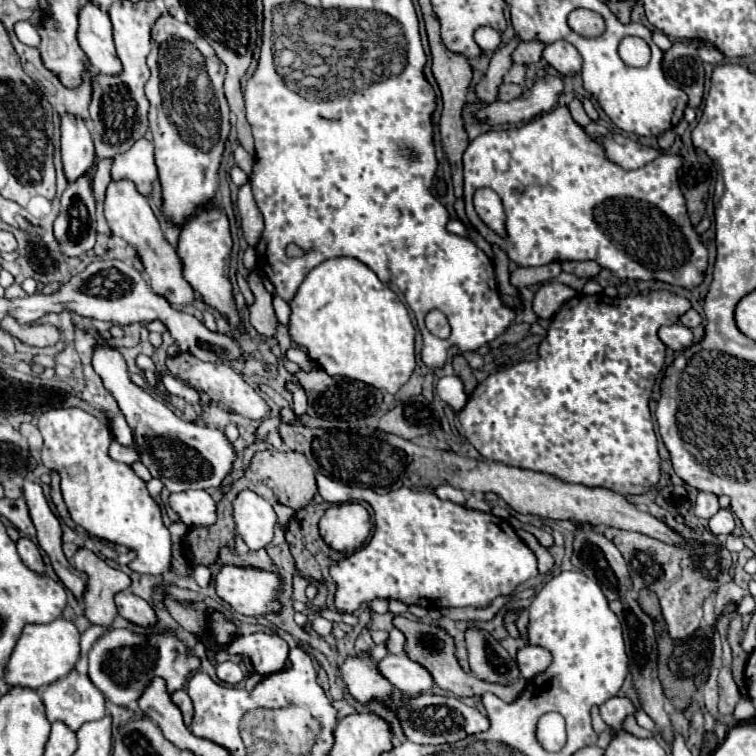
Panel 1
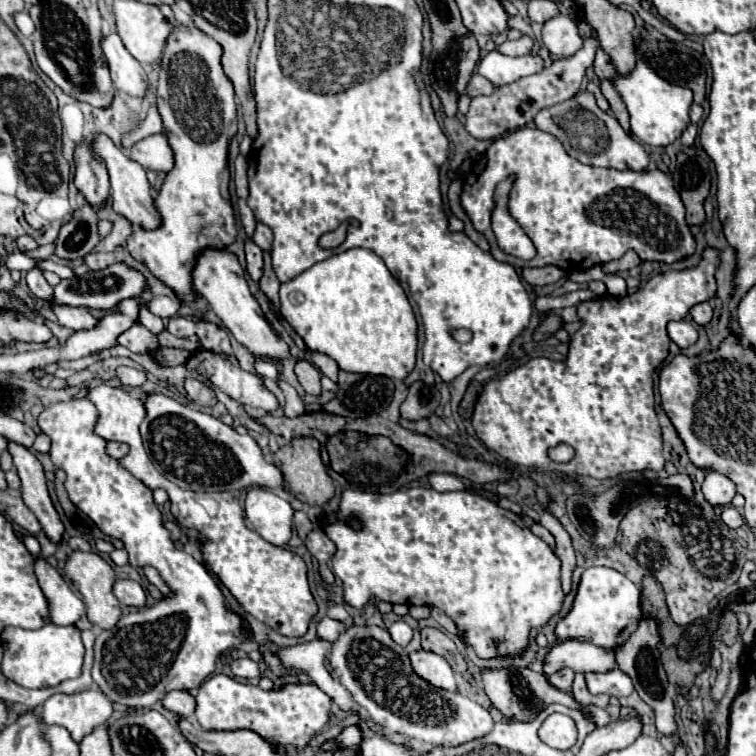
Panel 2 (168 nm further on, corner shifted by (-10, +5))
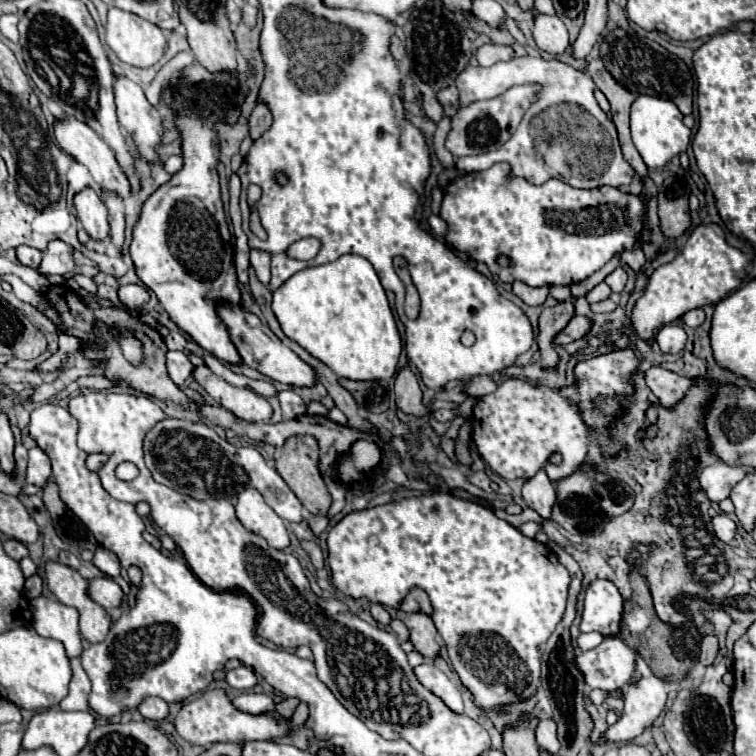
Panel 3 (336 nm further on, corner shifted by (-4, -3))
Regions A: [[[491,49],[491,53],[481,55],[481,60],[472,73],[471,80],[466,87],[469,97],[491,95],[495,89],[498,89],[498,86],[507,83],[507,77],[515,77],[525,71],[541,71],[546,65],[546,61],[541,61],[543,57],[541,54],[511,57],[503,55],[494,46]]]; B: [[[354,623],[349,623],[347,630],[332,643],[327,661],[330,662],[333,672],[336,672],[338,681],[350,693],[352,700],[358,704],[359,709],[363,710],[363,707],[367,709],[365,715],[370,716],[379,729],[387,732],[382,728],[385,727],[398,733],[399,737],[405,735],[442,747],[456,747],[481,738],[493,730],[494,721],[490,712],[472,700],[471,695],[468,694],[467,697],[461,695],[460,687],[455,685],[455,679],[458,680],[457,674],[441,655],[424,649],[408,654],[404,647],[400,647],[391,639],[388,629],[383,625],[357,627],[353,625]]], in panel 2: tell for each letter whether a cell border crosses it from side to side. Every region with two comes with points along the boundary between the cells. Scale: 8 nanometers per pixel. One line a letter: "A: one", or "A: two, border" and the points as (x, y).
A: two, border (475, 71), (485, 76), (497, 86)
B: two, border (408, 654), (410, 667), (421, 678), (439, 688), (452, 691), (459, 690)

